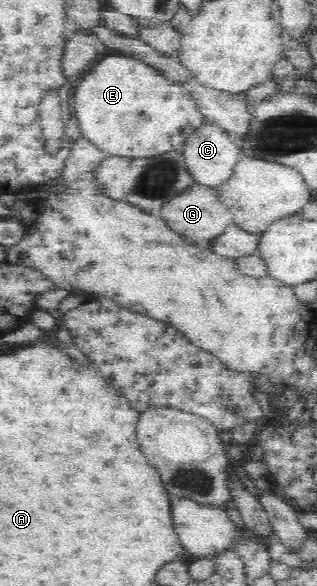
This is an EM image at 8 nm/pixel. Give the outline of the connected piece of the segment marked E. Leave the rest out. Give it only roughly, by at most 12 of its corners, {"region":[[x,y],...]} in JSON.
{"region":[[105,53],[76,87],[84,137],[118,157],[180,149],[184,87]]}

